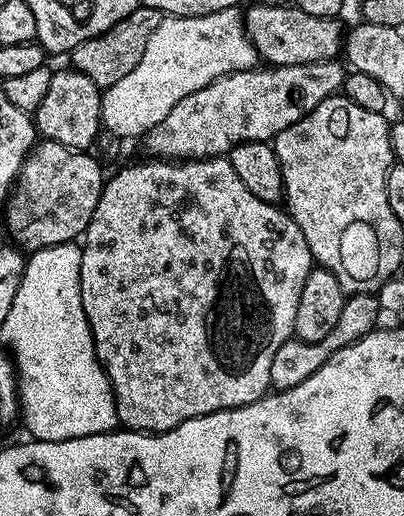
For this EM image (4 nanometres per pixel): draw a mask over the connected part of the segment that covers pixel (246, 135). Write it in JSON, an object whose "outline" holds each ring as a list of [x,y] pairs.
{"outline":[[[333,59],[297,66],[256,66],[217,78],[189,98],[181,98],[164,120],[147,131],[148,153],[165,160],[210,160],[212,156],[226,157],[238,144],[274,141],[281,130],[342,89],[345,68],[339,63]]]}

